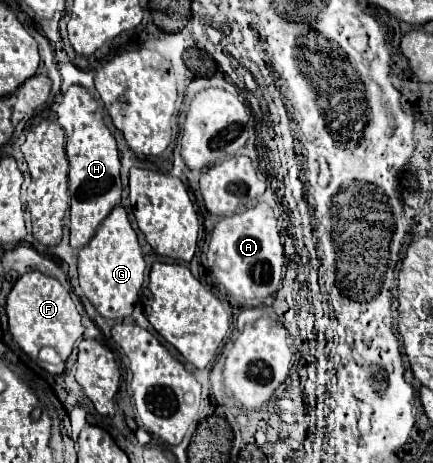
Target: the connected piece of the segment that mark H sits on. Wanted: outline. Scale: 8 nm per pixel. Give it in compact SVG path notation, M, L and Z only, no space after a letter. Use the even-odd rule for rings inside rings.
M73 85L65 93L59 109L59 125L67 133L69 157L69 195L71 195L71 247L85 247L95 235L101 221L121 203L123 183L119 177L121 161L115 139L107 129L97 101L85 87Z

